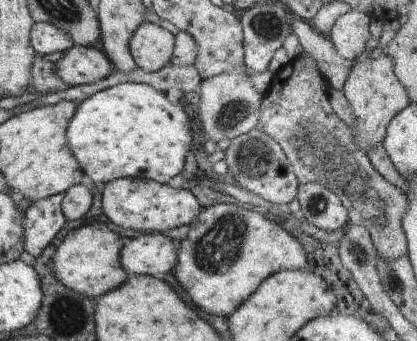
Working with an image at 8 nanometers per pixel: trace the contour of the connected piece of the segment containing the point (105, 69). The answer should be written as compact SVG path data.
M74 45L56 63L58 76L70 87L100 82L113 71L103 50L93 46Z

